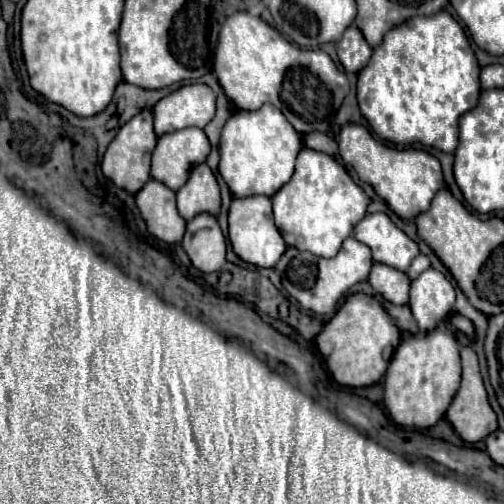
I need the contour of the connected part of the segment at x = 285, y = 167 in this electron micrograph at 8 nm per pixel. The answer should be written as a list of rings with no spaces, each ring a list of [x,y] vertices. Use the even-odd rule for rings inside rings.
[[[265,104],[255,112],[235,112],[221,132],[219,174],[237,198],[273,196],[293,176],[295,158],[301,148],[301,136],[275,106]]]

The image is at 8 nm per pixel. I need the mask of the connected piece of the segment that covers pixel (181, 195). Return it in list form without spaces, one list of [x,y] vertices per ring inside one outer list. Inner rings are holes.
[[[207,164],[197,166],[187,184],[177,192],[177,208],[179,214],[189,222],[189,218],[195,218],[201,212],[217,216],[221,210],[221,196],[219,196],[219,184]]]

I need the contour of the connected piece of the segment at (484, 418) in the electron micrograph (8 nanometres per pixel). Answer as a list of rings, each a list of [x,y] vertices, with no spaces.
[[[461,348],[461,364],[463,364],[463,380],[461,380],[461,388],[457,392],[457,396],[453,398],[445,418],[451,422],[451,426],[455,428],[455,432],[465,440],[465,442],[479,442],[483,438],[487,438],[493,430],[497,430],[497,416],[493,412],[493,408],[489,406],[487,400],[487,392],[483,386],[483,378],[479,374],[479,362],[477,362],[477,354],[471,348]]]

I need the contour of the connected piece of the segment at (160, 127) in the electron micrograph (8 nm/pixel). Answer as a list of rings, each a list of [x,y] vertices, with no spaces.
[[[205,84],[183,86],[153,108],[155,134],[169,134],[189,126],[205,128],[215,116],[215,94]]]

